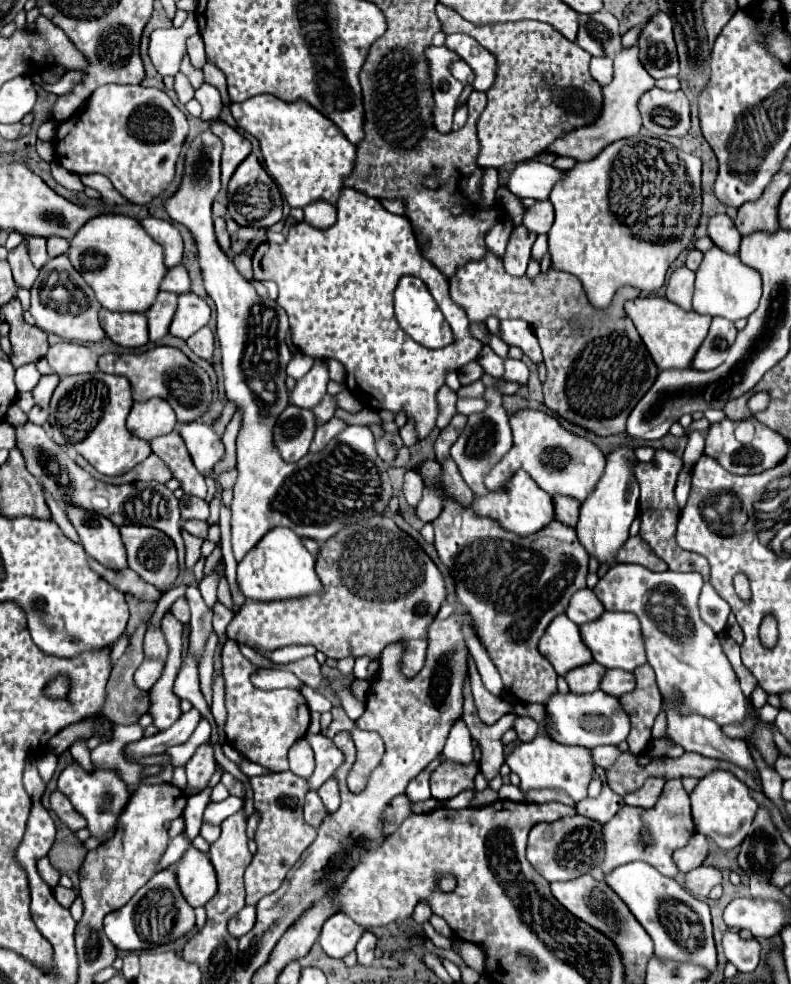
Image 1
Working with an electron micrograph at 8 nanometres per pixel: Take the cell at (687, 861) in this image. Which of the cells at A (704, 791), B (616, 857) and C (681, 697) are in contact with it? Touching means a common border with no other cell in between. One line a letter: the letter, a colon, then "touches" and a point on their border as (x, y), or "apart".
A: touches (703, 835)
B: touches (677, 849)
C: apart

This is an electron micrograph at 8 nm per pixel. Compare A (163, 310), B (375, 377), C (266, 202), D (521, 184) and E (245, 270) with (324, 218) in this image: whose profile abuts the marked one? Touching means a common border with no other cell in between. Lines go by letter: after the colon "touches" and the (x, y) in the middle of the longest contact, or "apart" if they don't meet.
A: apart
B: touches (319, 227)
C: apart
D: apart
E: apart

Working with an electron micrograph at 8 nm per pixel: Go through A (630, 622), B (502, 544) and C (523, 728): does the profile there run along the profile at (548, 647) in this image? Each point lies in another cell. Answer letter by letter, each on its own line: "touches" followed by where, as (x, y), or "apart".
A: touches (586, 644)
B: touches (540, 650)
C: apart

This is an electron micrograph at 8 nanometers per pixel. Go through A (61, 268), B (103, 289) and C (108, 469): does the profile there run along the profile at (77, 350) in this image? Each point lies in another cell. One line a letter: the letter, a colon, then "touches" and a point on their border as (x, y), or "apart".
A: touches (72, 341)
B: apart
C: touches (79, 374)

